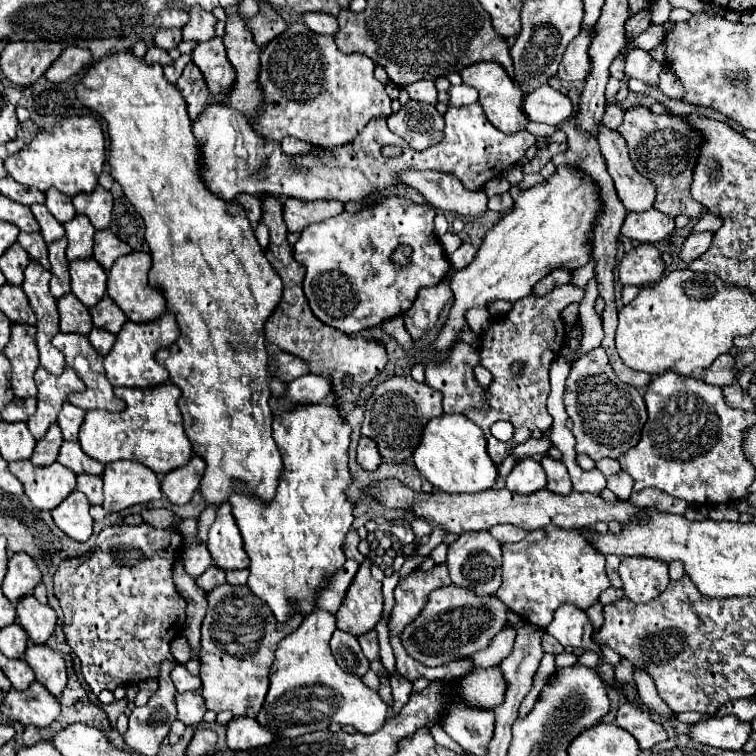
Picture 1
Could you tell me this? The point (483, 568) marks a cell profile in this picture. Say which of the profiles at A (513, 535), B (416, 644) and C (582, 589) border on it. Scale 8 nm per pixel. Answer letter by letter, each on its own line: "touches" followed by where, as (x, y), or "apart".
A: touches (494, 537)
B: touches (472, 590)
C: touches (501, 569)

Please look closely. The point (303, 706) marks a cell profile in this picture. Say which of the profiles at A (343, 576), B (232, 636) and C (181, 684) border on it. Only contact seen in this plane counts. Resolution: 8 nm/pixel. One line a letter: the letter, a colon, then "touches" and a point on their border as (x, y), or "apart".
A: touches (326, 610)
B: touches (271, 666)
C: apart

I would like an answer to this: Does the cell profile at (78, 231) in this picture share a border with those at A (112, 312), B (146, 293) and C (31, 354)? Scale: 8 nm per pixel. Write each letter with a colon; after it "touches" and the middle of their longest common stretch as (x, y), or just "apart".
A: apart
B: apart
C: apart

